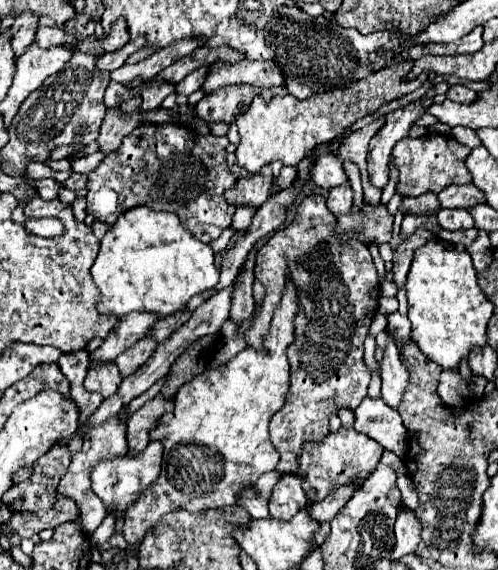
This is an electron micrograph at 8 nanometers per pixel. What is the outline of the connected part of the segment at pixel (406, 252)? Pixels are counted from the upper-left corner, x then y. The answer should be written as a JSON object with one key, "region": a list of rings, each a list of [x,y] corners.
{"region":[[[419,227],[411,237],[401,239],[397,249],[393,251],[393,283],[397,285],[397,289],[401,289],[407,283],[407,273],[409,273],[409,265],[413,259],[413,253],[427,241],[433,239],[433,233],[425,227]]]}

